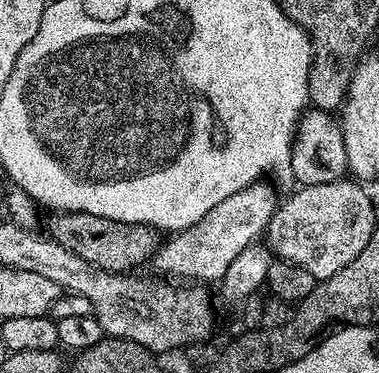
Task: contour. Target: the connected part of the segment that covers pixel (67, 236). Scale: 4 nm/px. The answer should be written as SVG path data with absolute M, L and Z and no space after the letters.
M56 211L48 216L47 236L62 243L66 251L74 251L78 259L86 259L86 263L94 263L102 271L131 274L139 265L146 266L153 260L162 244L162 237L149 225L138 223L122 223L118 219L106 219L102 215L86 215L85 213L66 213Z

